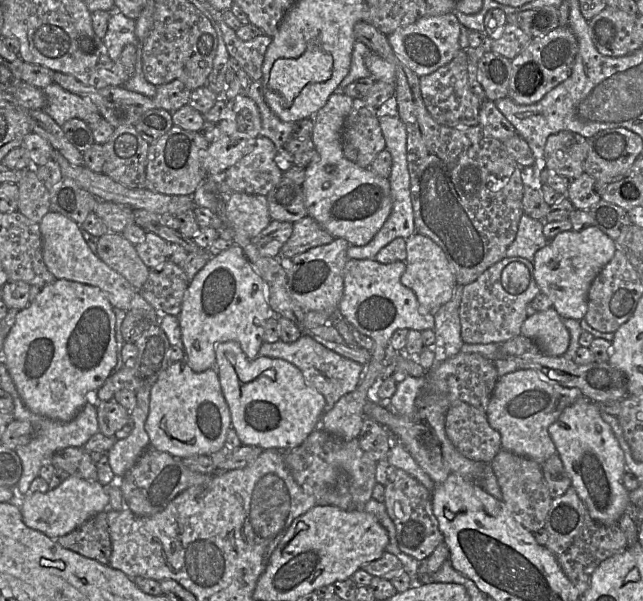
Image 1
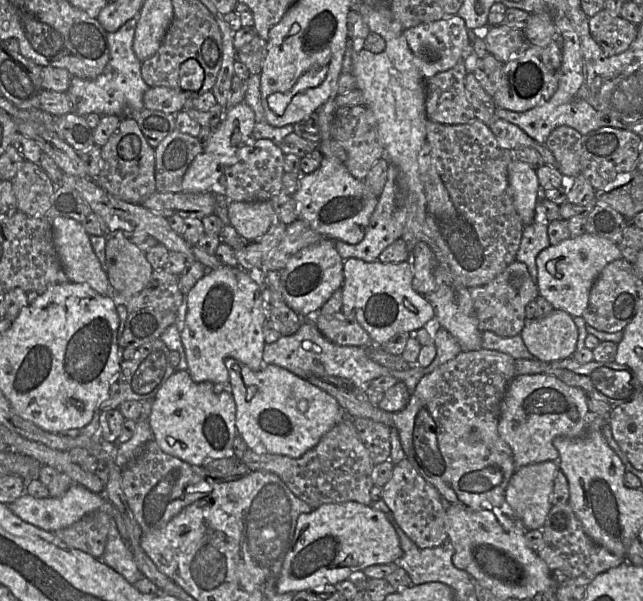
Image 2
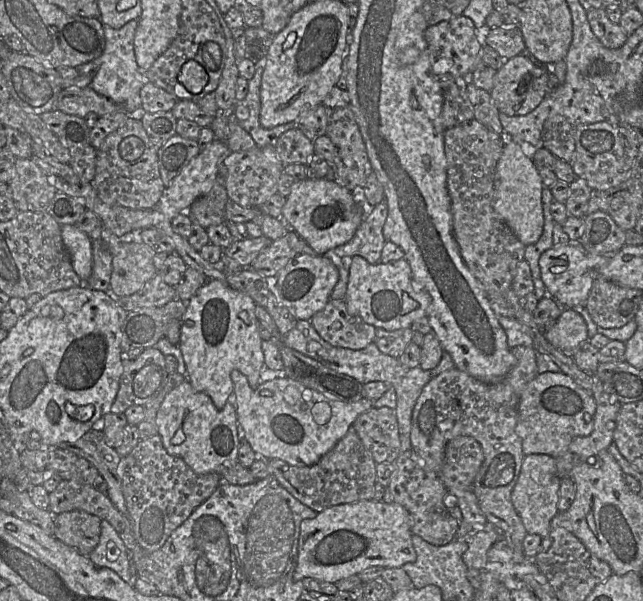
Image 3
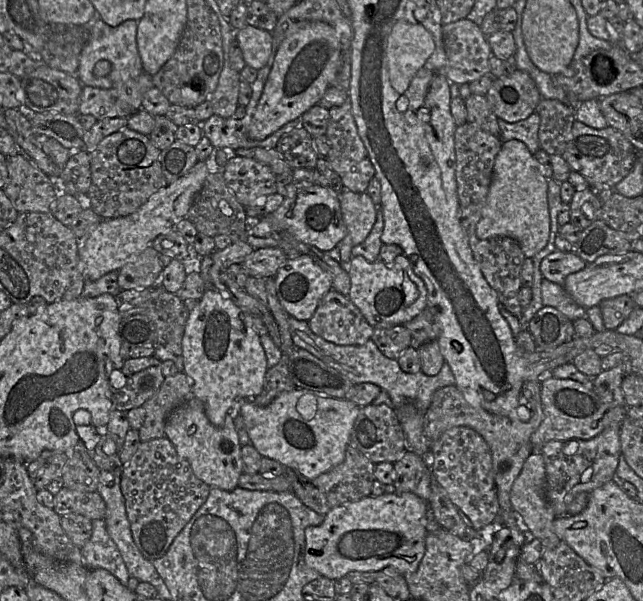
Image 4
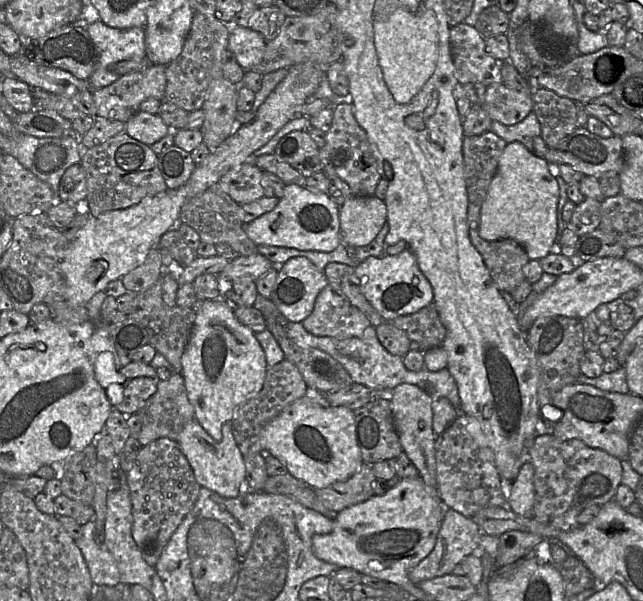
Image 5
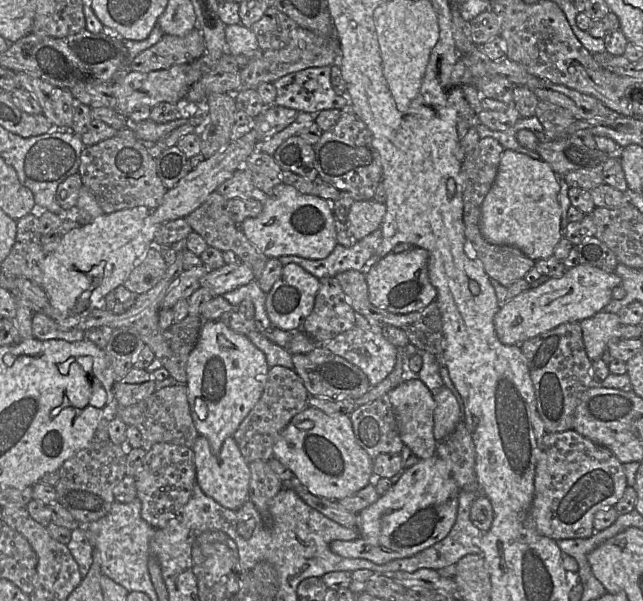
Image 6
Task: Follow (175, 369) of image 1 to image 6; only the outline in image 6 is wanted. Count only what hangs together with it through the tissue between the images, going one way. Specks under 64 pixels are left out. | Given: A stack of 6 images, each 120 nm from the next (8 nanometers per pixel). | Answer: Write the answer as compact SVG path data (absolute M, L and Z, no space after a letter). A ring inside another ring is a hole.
M199 435L192 447L194 452L196 482L203 493L214 499L221 506L238 510L249 500L251 472L233 437L227 437L218 455L211 451L206 437Z

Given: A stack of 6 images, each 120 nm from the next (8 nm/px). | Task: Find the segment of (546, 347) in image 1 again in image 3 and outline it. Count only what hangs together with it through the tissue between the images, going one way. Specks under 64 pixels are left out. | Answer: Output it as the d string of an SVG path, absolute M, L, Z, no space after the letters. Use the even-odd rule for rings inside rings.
M563 309L553 326L544 331L545 338L558 350L574 352L588 339L587 324L574 309Z

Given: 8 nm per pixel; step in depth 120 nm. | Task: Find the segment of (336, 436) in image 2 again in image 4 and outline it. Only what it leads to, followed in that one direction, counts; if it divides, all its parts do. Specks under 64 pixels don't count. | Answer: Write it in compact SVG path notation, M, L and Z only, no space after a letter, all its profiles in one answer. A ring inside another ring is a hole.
M350 442L346 448L343 462L318 477L306 478L297 470L288 467L284 467L284 475L291 483L291 491L301 502L324 516L335 507L355 502L371 495L375 480L374 469L375 464Z

